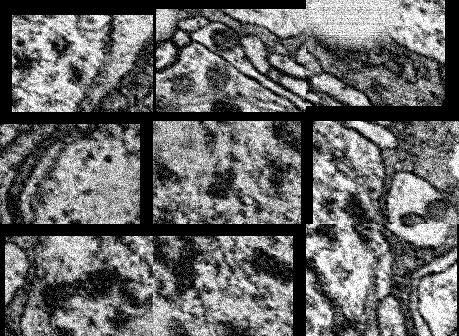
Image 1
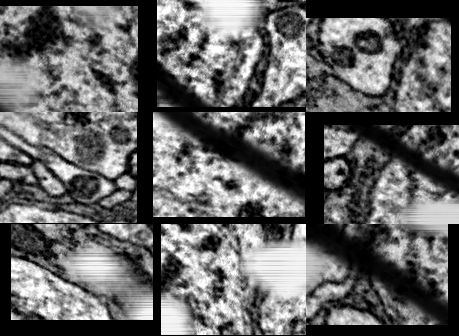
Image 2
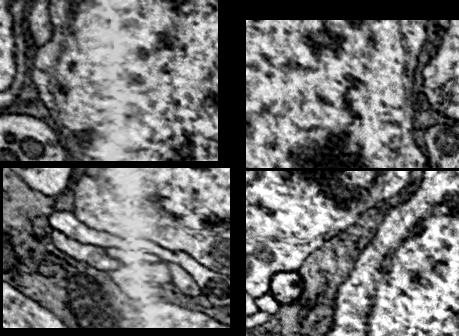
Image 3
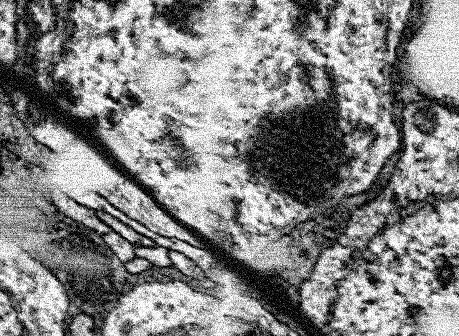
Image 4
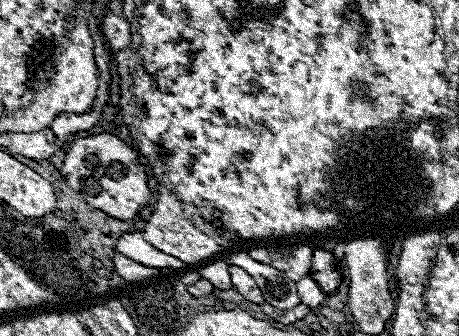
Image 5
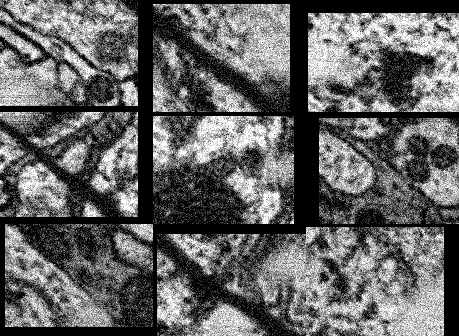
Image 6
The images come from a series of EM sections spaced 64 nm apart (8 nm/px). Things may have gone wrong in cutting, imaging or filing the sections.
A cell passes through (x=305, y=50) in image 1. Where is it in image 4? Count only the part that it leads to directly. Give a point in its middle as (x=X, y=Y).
(x=140, y=265)

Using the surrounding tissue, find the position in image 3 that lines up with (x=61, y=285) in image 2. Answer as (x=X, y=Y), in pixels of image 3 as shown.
(x=17, y=301)

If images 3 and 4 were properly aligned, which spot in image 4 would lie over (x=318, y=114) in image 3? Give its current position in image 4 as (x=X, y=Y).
(x=296, y=83)

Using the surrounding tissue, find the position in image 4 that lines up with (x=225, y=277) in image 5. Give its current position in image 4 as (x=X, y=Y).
(x=164, y=259)

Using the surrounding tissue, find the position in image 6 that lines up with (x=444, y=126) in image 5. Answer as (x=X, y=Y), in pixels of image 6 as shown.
(x=262, y=167)

